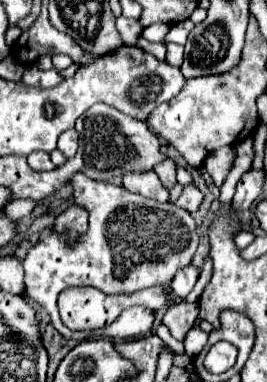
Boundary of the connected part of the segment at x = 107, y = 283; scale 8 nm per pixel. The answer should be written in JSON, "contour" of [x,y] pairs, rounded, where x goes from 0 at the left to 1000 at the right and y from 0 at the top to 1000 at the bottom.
{"contour":[[[285,453],[262,479],[277,526],[337,552],[330,610],[270,647],[255,647],[217,615],[157,620],[157,631],[135,636],[90,678],[90,741],[105,777],[172,804],[195,851],[247,887],[307,893],[322,887],[322,866],[255,866],[217,830],[210,788],[240,757],[337,746],[419,772],[494,772],[577,746],[629,751],[659,709],[719,688],[742,652],[742,610],[719,563],[629,526],[592,531],[419,479],[345,474],[311,453]]]}

